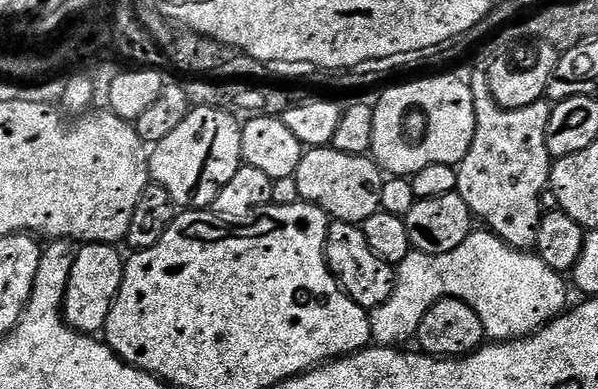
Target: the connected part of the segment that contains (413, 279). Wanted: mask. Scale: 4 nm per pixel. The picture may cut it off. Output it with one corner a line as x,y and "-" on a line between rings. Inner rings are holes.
488,229
474,230
467,241
463,241
459,249
451,249
451,253
428,255
412,250
396,268
396,272
397,285
391,297
387,297
383,305
369,311
373,343
377,345
401,345
408,335
409,338
416,336
427,309
431,309
431,305
441,299
463,299
467,305
471,305
483,321
486,336
493,341
526,339
541,327
547,326
552,319
565,314
570,306
570,288
567,283
565,288
565,283
561,280
564,279
562,272
551,269
551,265
547,265
532,250
521,251
518,247
507,246
498,235

